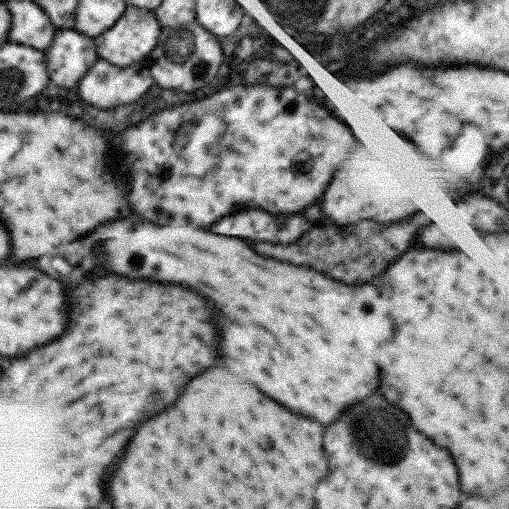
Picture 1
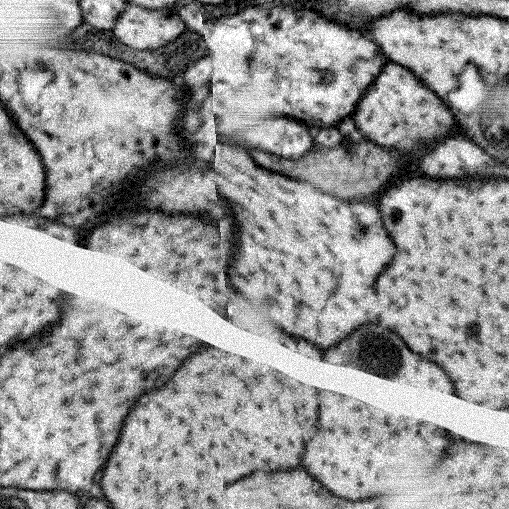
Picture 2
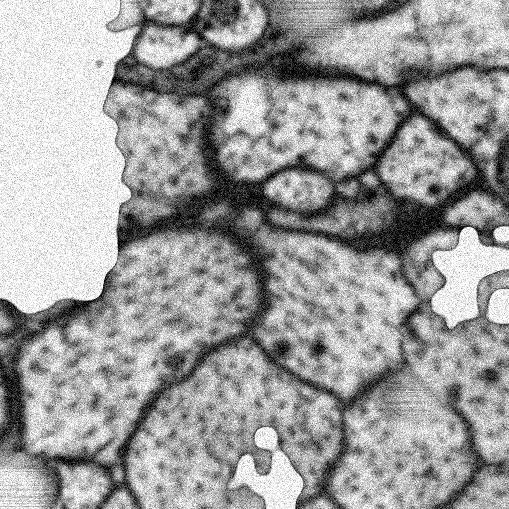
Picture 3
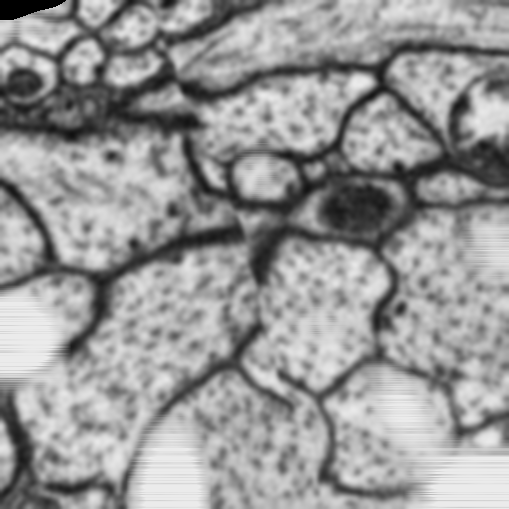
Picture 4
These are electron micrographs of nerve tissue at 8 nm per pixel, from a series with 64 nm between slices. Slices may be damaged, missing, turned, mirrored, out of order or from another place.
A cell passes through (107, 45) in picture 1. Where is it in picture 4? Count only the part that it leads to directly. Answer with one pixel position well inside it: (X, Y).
(135, 27)

